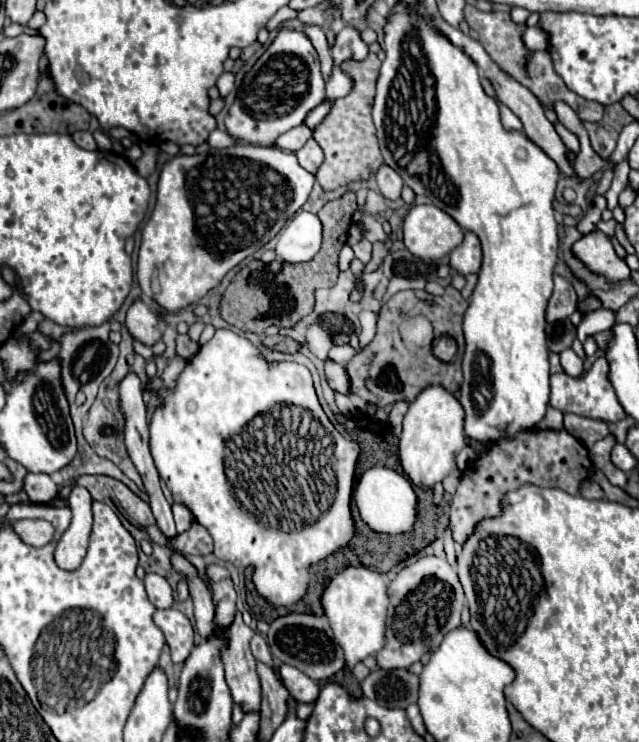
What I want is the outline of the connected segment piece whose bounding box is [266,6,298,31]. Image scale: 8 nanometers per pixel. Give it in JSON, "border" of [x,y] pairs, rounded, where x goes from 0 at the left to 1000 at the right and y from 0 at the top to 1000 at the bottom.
{"border":[[[446,8],[437,12],[430,18],[430,20],[419,28],[416,38],[421,42],[430,40],[437,38],[444,28],[462,24],[465,19],[466,19],[465,13],[459,13],[454,9]]]}

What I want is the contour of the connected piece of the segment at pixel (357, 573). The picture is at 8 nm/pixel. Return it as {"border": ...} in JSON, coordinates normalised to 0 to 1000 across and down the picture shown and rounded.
{"border":[[[543,764],[515,783],[502,813],[546,899],[603,872],[603,826],[609,815],[603,775],[574,764]]]}

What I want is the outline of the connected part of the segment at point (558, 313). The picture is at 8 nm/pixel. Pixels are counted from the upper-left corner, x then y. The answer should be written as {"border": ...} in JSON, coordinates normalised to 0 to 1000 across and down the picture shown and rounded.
{"border":[[[869,371],[865,376],[869,376],[869,389],[865,389],[865,398],[856,411],[856,433],[859,435],[887,430],[903,416],[903,395],[900,395],[894,379],[878,371]]]}

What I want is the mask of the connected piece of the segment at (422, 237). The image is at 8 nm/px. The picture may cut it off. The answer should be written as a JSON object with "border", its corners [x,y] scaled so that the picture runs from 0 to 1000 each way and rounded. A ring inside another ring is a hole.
{"border":[[[649,276],[631,301],[631,327],[649,346],[690,349],[725,322],[715,298],[681,276]]]}

